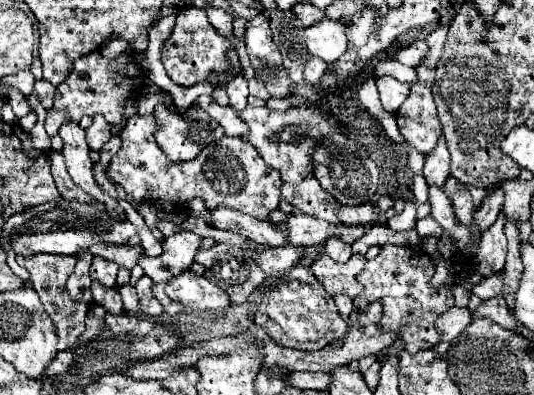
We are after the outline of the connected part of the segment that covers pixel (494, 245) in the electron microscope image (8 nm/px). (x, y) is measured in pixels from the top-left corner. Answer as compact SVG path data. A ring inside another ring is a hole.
M499 214L497 222L481 236L479 252L475 256L475 266L483 276L499 274L505 268L505 256L507 256L507 238L503 232L505 216Z

